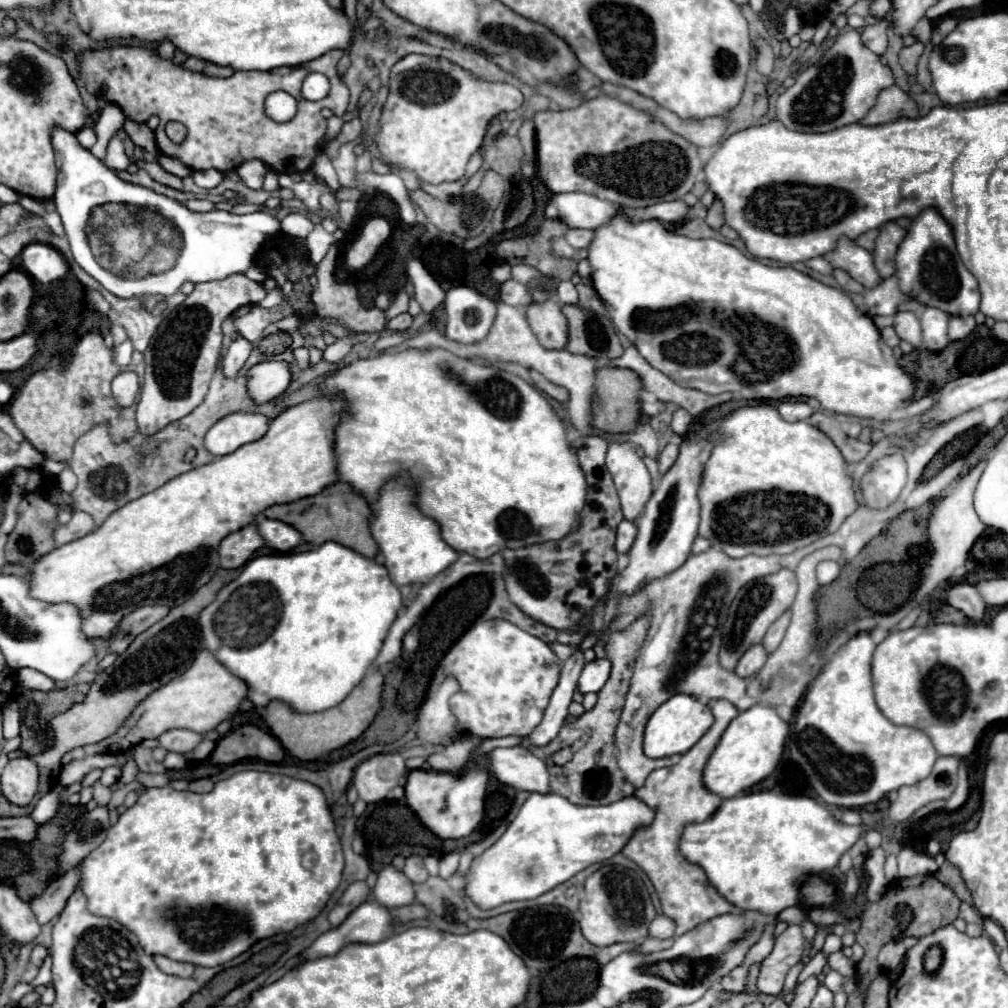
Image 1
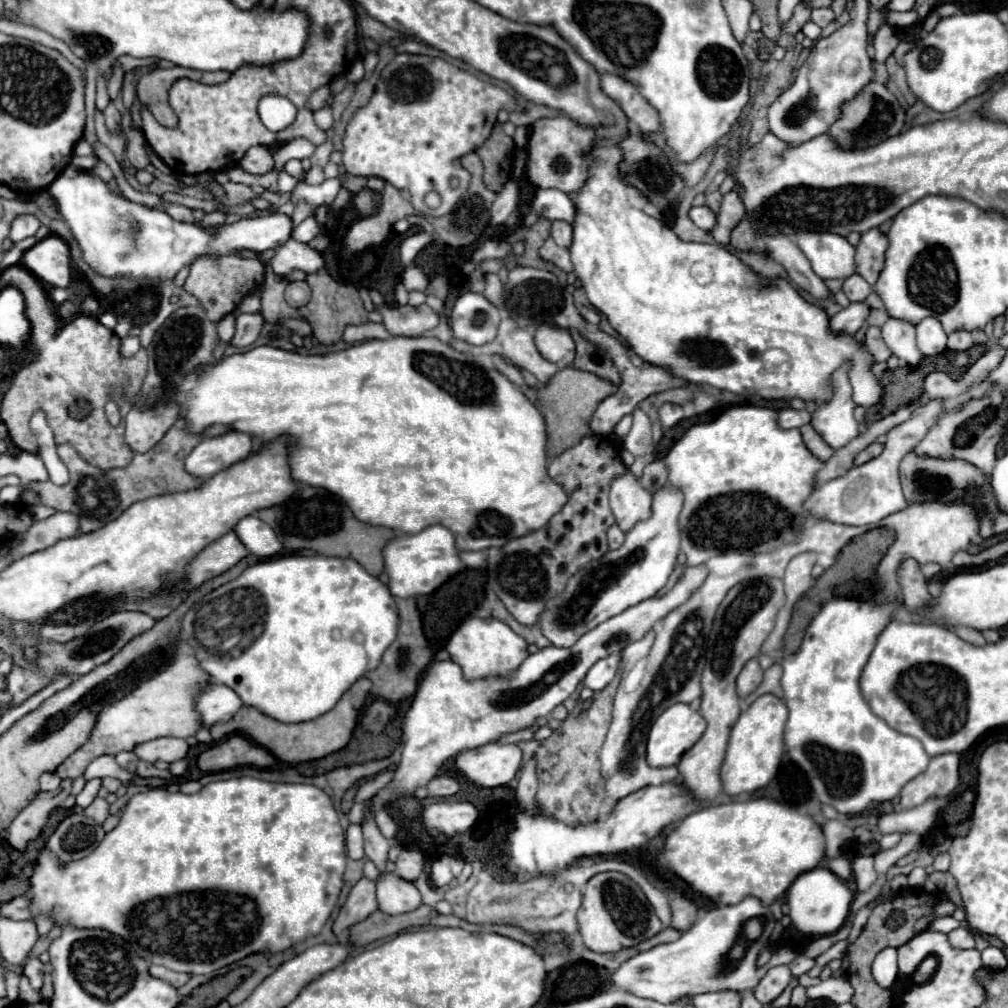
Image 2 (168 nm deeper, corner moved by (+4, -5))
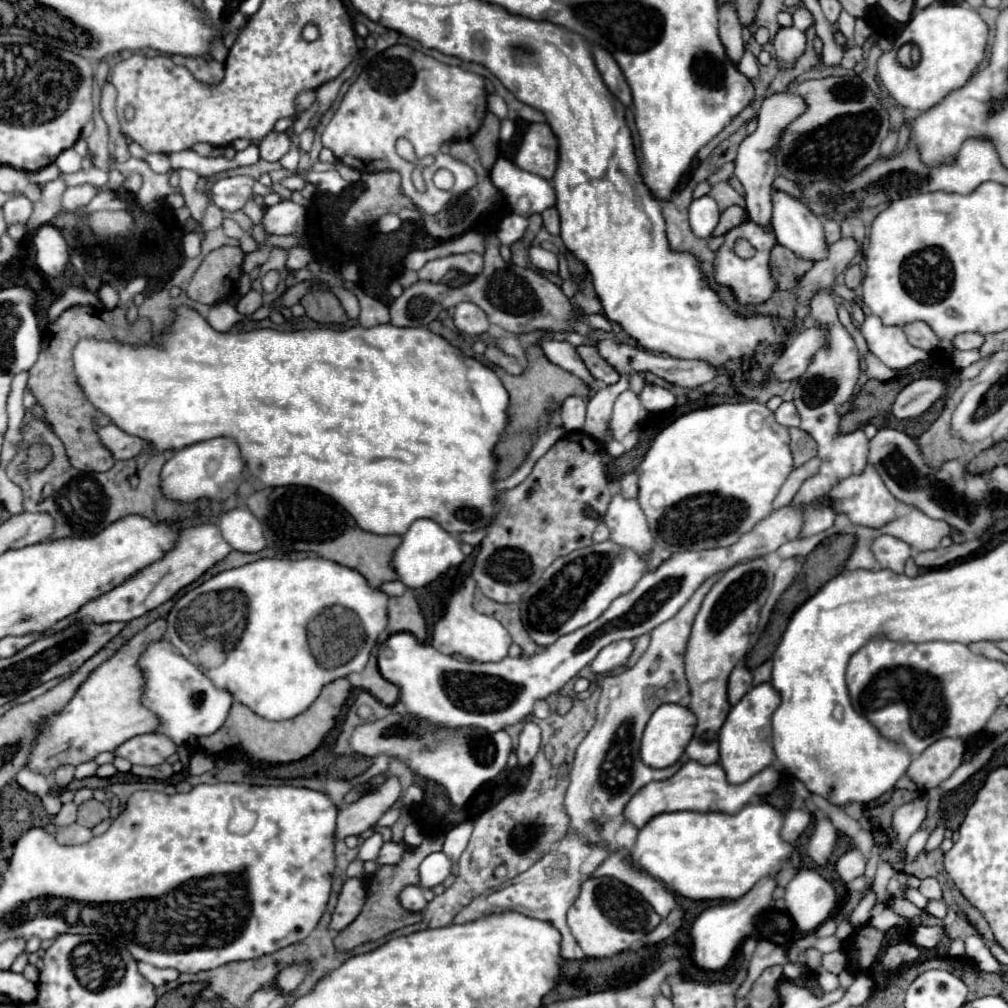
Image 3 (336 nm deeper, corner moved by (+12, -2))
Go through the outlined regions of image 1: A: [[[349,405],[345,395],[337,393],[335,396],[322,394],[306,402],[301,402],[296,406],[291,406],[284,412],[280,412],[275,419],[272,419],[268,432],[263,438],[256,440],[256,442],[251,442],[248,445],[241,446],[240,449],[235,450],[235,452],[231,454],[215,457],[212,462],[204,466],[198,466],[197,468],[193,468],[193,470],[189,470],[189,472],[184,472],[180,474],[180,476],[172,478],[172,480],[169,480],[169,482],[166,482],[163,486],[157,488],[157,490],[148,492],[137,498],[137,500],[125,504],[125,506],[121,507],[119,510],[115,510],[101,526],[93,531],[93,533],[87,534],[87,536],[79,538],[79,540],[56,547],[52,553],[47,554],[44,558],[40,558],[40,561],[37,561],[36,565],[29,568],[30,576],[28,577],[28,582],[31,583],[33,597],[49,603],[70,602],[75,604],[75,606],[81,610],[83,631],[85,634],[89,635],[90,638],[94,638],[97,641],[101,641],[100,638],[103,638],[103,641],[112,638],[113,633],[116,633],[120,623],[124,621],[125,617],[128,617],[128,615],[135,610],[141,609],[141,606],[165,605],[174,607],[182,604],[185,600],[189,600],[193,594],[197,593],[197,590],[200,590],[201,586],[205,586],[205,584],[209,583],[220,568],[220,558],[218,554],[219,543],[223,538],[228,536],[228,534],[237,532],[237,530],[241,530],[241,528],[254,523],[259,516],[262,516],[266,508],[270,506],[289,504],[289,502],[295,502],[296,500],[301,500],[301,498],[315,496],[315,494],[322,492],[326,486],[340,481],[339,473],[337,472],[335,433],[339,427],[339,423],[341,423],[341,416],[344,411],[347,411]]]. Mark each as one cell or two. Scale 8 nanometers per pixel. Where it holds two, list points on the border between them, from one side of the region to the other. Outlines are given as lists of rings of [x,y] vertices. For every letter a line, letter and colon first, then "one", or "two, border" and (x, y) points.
A: one

